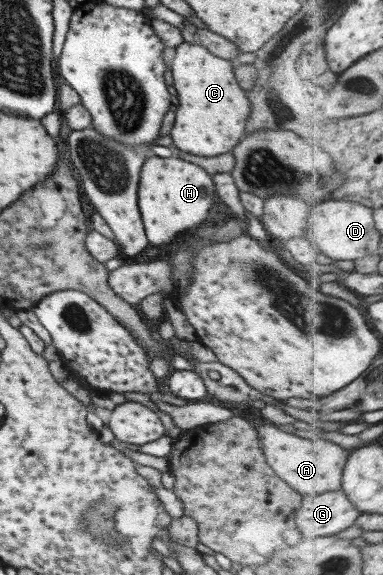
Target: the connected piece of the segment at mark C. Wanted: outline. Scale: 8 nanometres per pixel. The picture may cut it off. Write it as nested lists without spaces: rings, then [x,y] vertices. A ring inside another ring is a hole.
[[[181,41],[168,58],[173,88],[177,92],[175,124],[169,132],[173,146],[177,150],[189,152],[195,156],[219,156],[230,152],[239,142],[243,124],[248,119],[251,107],[246,91],[235,80],[234,63],[224,58],[213,56],[204,46],[197,42]],[[211,126],[211,128],[197,128]]]

